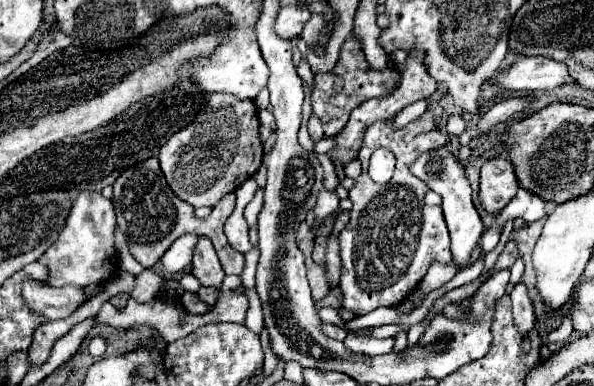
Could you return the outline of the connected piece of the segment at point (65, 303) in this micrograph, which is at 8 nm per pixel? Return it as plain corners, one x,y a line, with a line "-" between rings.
27,279
23,283
21,297
25,299
25,305
31,307
31,311
37,311
45,319
65,319
87,299
83,289
55,289
49,285
41,285
33,279

